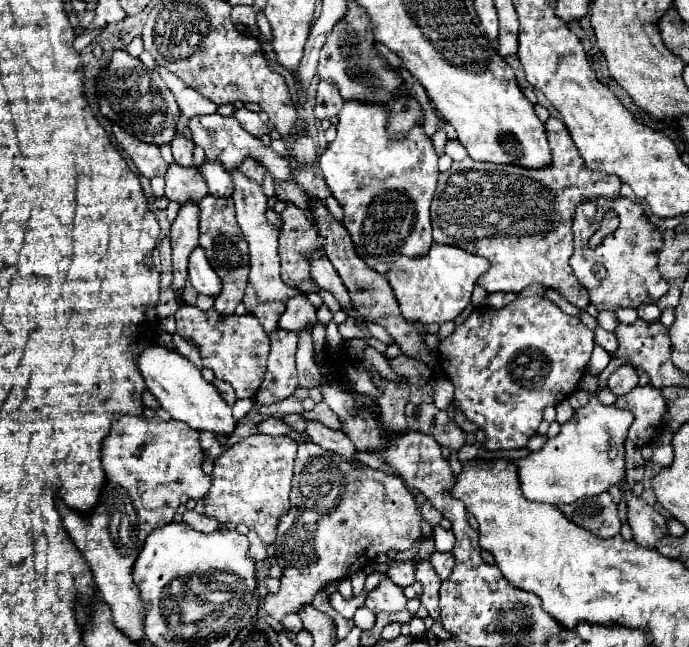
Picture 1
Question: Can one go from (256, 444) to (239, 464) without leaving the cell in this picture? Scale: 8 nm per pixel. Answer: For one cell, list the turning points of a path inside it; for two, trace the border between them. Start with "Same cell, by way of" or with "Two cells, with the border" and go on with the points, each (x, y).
Same cell, by way of (262, 446)

